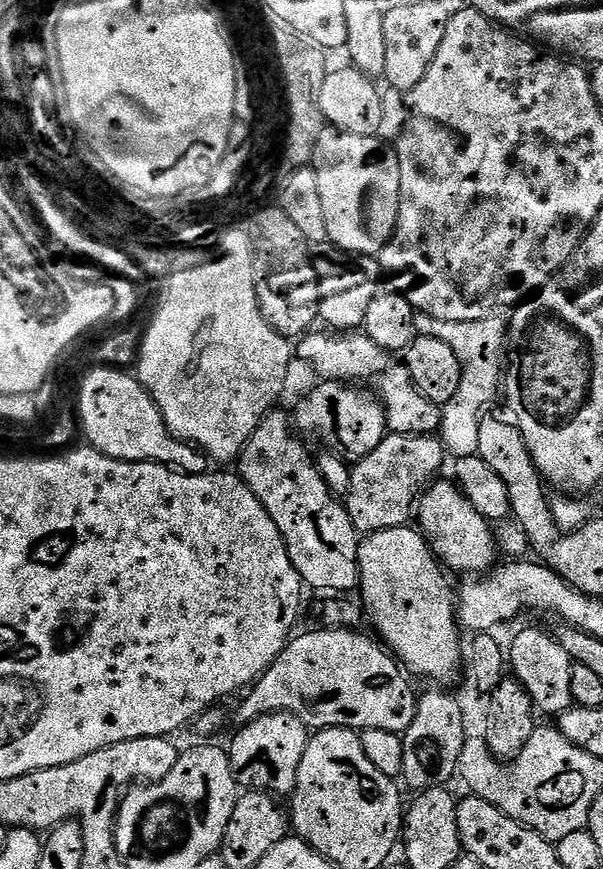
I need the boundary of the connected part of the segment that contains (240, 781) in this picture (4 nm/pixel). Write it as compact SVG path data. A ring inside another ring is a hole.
M275 712L259 716L239 731L232 745L226 748L237 785L244 790L267 792L277 798L291 797L296 790L296 771L302 762L302 754L306 754L310 735L308 725L289 712Z

